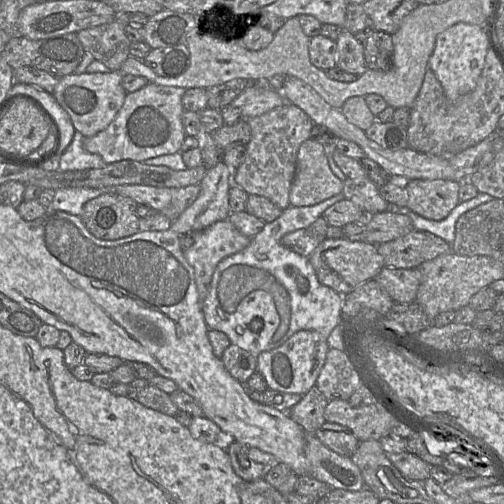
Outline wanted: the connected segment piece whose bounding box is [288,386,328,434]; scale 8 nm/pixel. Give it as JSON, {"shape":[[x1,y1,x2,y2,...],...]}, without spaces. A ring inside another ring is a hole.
{"shape":[[314,386,301,397,288,414,307,434,314,434,325,422,324,410,327,403,327,398]]}

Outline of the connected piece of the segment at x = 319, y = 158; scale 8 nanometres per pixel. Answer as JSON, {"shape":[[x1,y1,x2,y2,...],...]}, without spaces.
{"shape":[[311,138,304,141,296,158,296,173,290,188,291,206,312,206,343,191,343,181,332,172,325,147]]}

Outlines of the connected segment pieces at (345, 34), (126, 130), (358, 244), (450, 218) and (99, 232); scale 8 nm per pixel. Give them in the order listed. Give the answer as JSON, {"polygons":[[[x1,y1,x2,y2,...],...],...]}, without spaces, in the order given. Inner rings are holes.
{"polygons":[[[342,28,336,44,336,66,338,68,356,76,368,69,364,59,363,44,352,33]],[[148,83,137,91,127,93,121,109,108,127,92,137,83,139,84,149,89,153,99,155,106,164,122,160,143,162,149,158,180,152,183,140,186,137,182,123,184,112,182,96,185,91,186,89,181,87]],[[345,237,325,238,309,256,319,282,341,295,346,295,362,283,374,279,385,266,377,246,365,241,351,241]],[[479,193,476,197,468,201,458,203,446,218,439,221,426,219,411,211,407,206,390,206,388,210,398,211,407,215,412,221,414,230,423,230,433,233,451,245,455,239,455,226,458,218,468,210,489,202,492,199,494,199,494,197,489,194]],[[103,193,84,204,80,218,94,237,117,240,139,232,137,206,130,198]]]}

